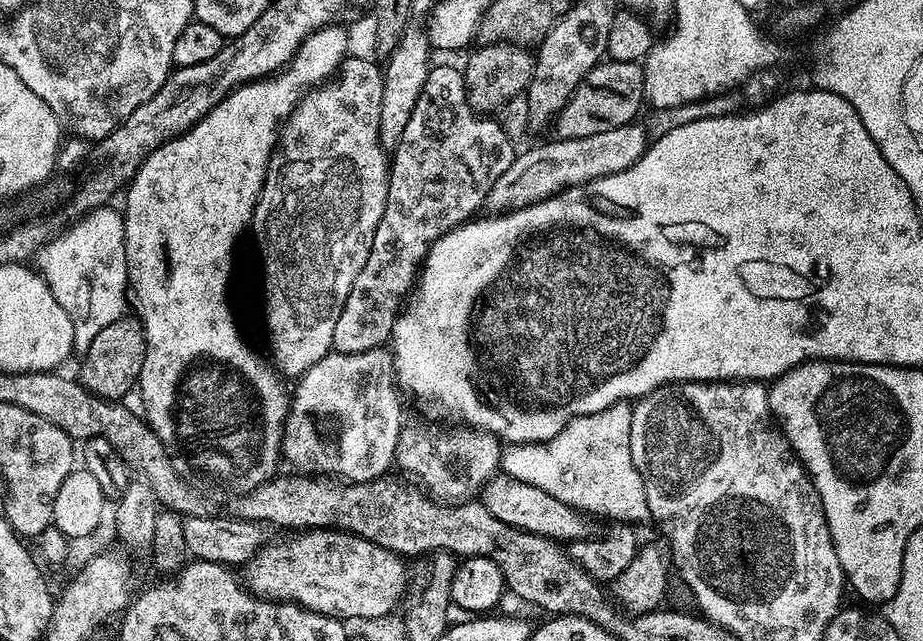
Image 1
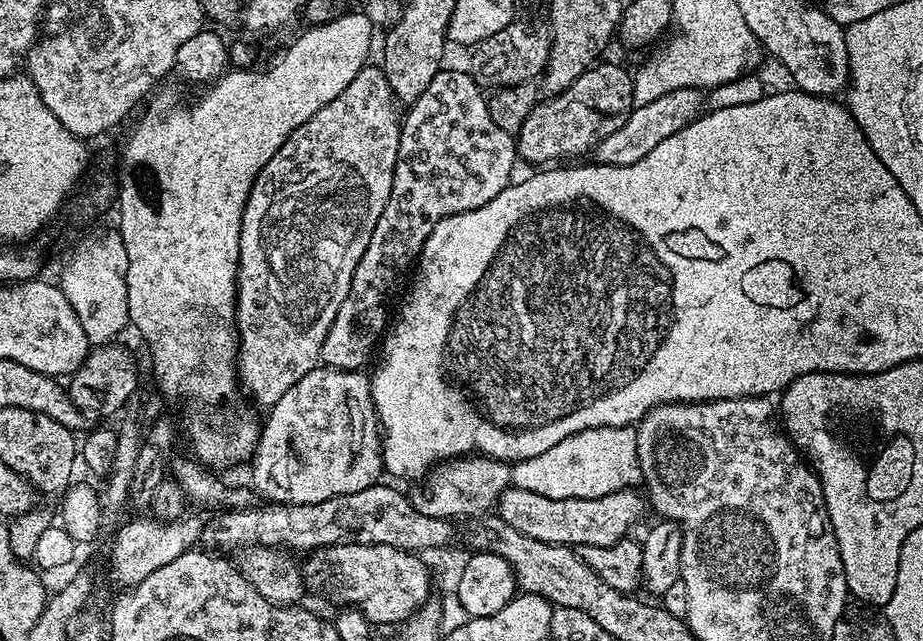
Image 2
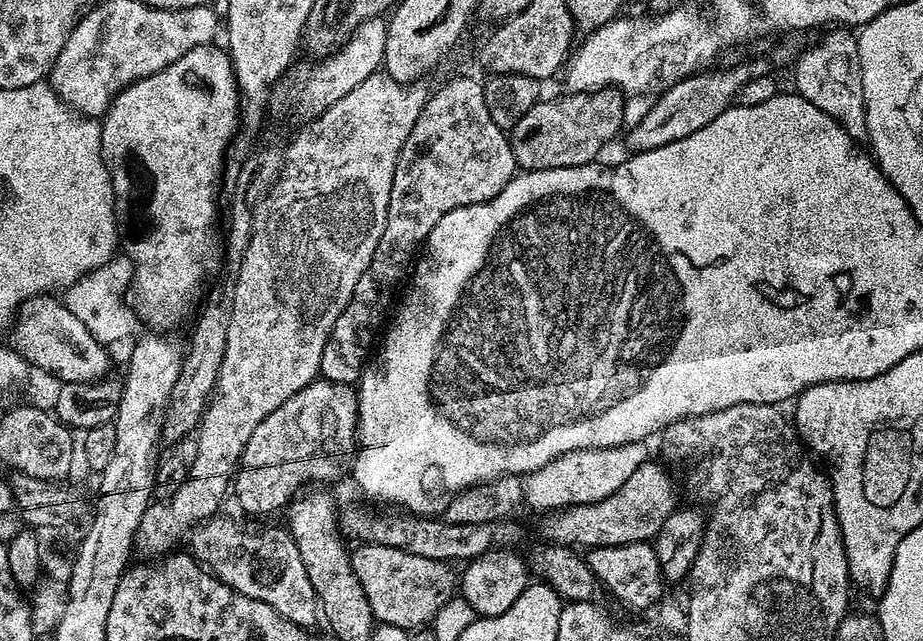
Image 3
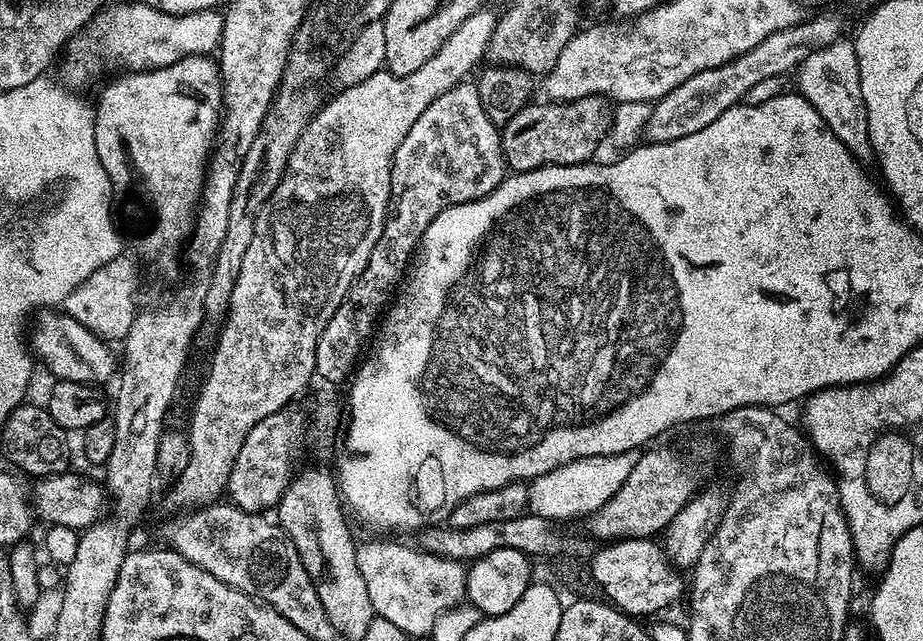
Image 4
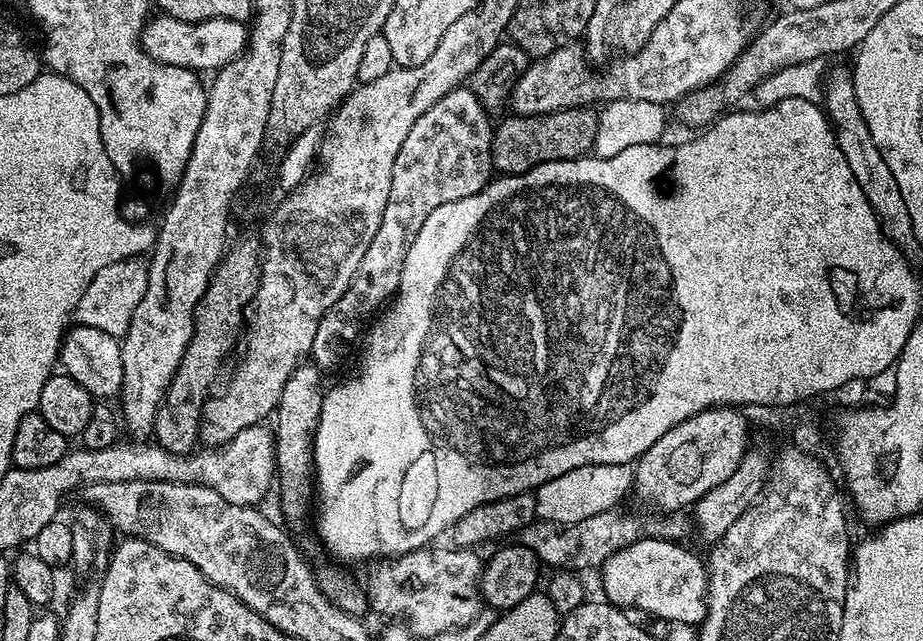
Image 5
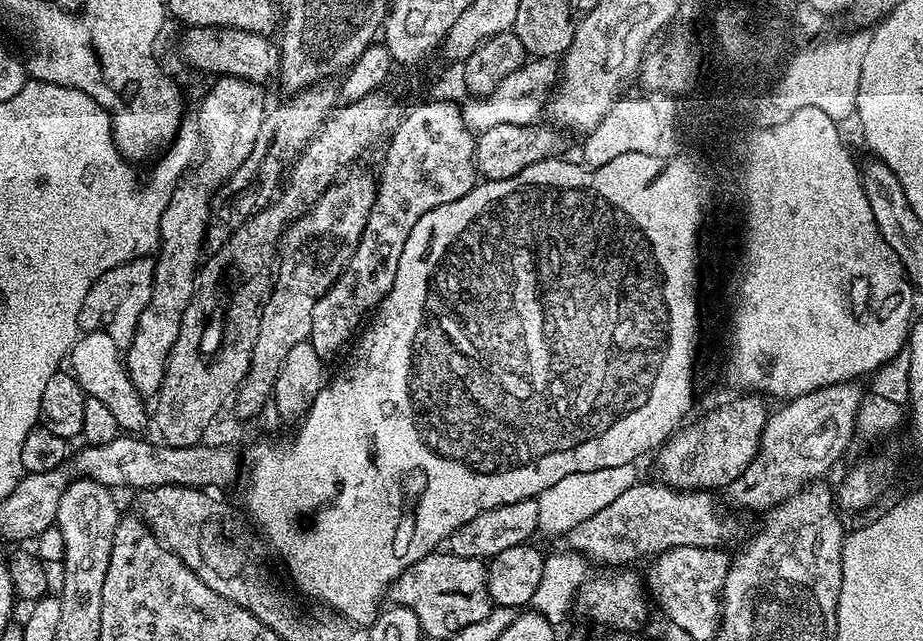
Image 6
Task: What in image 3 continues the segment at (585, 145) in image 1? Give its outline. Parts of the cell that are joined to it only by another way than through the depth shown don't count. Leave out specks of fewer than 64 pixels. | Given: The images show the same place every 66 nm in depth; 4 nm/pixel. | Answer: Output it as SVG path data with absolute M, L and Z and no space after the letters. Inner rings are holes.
M752 60L749 64L736 64L733 68L724 68L721 72L708 72L712 70L700 70L683 80L667 85L659 93L660 97L653 99L648 105L645 116L636 125L629 127L628 152L649 152L658 146L666 146L670 142L678 142L694 130L702 130L718 114L722 114L739 97L740 92L750 82L759 76L769 75L770 69L764 60Z

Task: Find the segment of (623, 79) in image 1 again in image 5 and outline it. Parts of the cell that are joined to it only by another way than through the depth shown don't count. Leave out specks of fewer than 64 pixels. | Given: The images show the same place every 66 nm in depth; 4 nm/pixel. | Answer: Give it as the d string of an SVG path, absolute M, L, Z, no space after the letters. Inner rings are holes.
M581 106L546 115L509 115L493 131L493 167L503 175L516 175L547 161L573 160L587 155L593 149L599 121L599 115L592 111L591 107Z

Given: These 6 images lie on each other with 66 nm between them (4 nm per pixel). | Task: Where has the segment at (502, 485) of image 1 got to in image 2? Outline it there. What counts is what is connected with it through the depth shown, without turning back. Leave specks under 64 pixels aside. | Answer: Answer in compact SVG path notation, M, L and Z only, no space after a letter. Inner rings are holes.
M510 487L500 496L498 515L506 526L514 526L514 530L538 538L538 542L580 548L614 546L643 518L646 500L641 496L632 488L623 488L602 498L546 498L546 494L534 494L534 490Z

